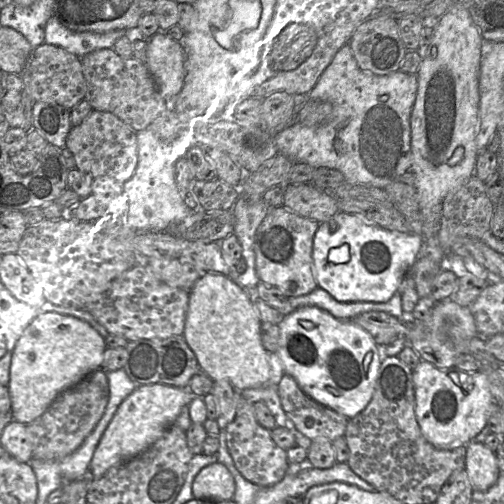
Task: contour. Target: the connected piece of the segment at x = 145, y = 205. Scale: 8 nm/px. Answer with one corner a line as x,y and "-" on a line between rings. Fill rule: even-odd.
151,130
138,133
139,139
139,164
134,175
134,181
130,185
124,185
128,189
129,207
127,221
130,225
143,229
165,229
170,224
181,222
192,211
182,200
178,185
174,178
175,161
185,155
190,144
195,141
190,135
180,135
172,143
166,143
158,134

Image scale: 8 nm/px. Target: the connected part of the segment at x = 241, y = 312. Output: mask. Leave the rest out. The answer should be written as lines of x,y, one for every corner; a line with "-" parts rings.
206,272
194,283
189,292
183,337
194,352
200,369
213,381
227,380
237,391
243,391
272,383
268,352
261,341
261,323
246,289
241,288
228,276

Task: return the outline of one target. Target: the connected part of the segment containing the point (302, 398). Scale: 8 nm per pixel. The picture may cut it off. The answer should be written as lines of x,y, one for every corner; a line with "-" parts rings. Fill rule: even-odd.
287,373
278,383
278,394
287,417
296,430
309,440
323,437
333,442
341,436
345,437
350,419
314,401

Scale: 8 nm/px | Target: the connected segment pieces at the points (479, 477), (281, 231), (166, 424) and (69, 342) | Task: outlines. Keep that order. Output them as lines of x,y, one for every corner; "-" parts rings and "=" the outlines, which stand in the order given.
483,443
466,444
465,470
473,490
486,491
498,480
499,468
496,455
=
283,206
270,207
255,235
256,271
260,281
273,285
288,297
311,293
318,285
312,259
319,223
=
165,384
138,386
118,407
94,452
91,464
91,482
101,478
110,468
131,460
159,440
175,424
182,408
195,396
187,388
=
45,312
21,330
11,353
8,390
14,420
29,424
41,416
64,391
102,368
103,338
88,323
68,314

